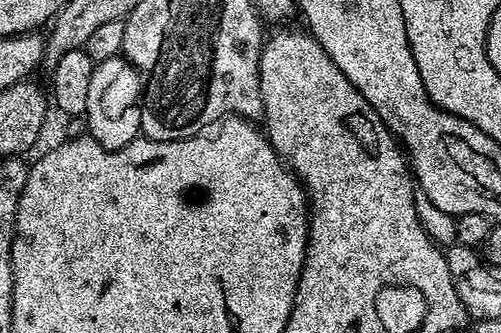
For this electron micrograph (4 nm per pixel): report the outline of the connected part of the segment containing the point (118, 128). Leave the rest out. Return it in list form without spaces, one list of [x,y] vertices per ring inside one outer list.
[[[115,57],[97,62],[90,77],[89,98],[86,99],[84,121],[89,136],[106,150],[118,150],[130,143],[139,132],[140,115],[137,110],[142,95],[142,77],[127,58]]]

